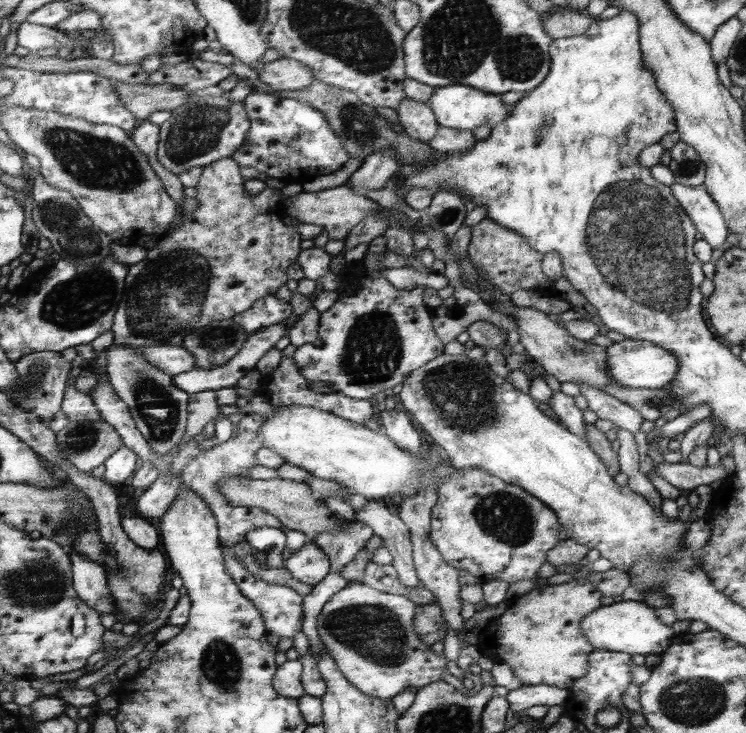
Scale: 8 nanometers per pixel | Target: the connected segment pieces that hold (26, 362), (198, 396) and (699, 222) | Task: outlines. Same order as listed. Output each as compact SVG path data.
M42 351L29 352L24 358L15 362L15 367L19 372L19 383L10 390L10 392L14 392L10 393L12 402L28 412L41 416L40 420L44 424L50 423L54 414L61 410L72 363L64 359L61 352Z
M215 391L194 393L189 398L186 431L180 443L185 443L203 432L206 424L214 421L220 413Z
M676 183L669 188L672 188L676 200L695 222L702 239L709 242L714 249L722 247L726 250L730 247L730 244L726 243L729 230L726 220L722 217L720 207L716 205L703 185L684 186L684 184Z

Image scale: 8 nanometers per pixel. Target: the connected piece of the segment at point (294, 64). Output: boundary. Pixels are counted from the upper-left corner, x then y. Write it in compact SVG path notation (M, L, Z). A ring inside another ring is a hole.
M282 57L266 63L259 78L276 91L300 90L316 82L315 73L302 61Z

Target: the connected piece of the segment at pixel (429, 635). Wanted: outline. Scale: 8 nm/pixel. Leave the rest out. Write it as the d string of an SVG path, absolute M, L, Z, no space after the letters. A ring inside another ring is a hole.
M436 602L417 606L415 628L428 646L434 645L438 640L444 641L448 627L442 606Z

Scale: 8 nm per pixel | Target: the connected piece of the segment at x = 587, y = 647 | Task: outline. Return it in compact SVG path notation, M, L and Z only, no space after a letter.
M572 579L564 584L538 585L528 594L509 600L506 611L493 621L486 622L477 636L476 648L482 656L494 663L506 663L524 686L548 685L570 689L572 684L587 675L591 653L595 646L588 641L582 630L582 621L590 612L602 607L602 594L598 587L588 579Z

